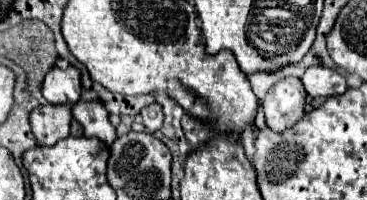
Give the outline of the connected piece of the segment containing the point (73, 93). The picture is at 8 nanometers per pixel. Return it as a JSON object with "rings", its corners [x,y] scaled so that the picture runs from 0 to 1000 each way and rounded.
{"rings":[[[142,335],[114,415],[114,475],[131,515],[169,515],[169,525],[202,525],[218,495],[218,355],[207,335],[158,345]]]}

